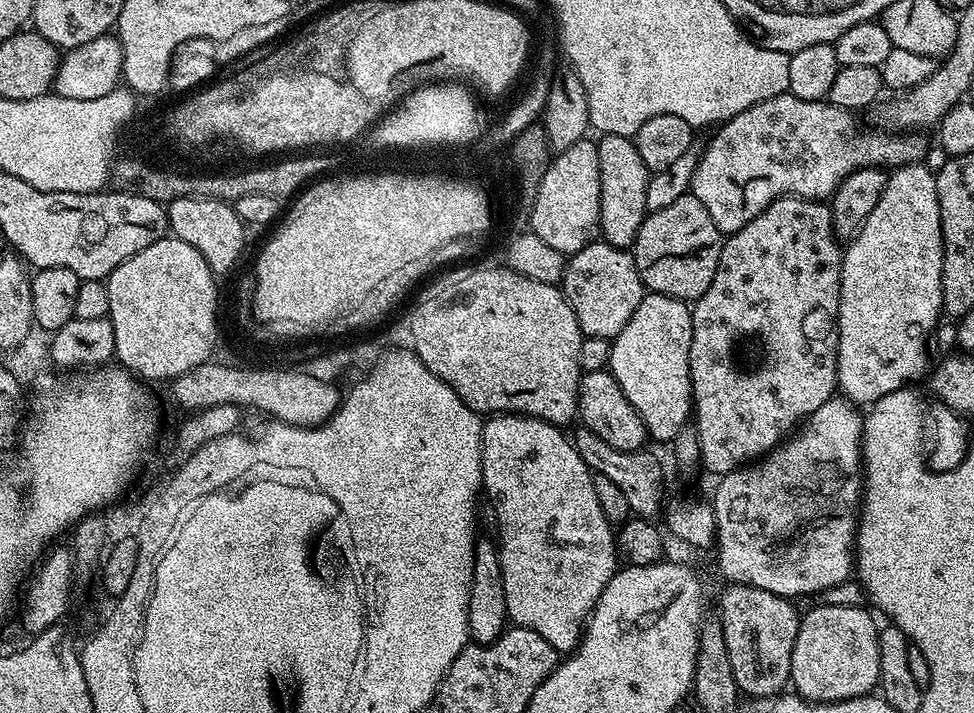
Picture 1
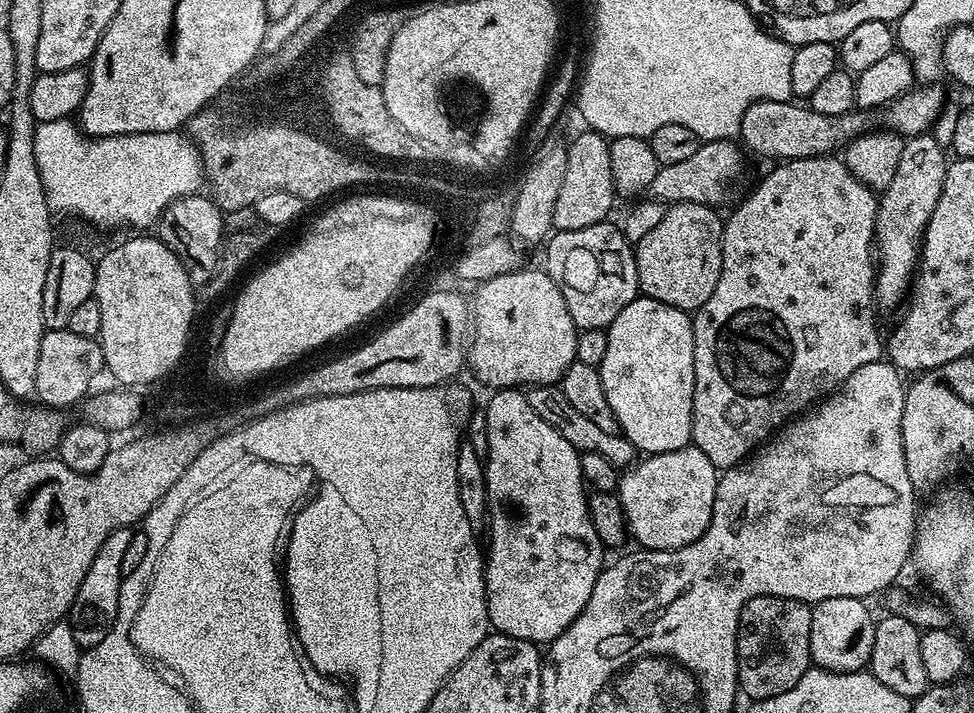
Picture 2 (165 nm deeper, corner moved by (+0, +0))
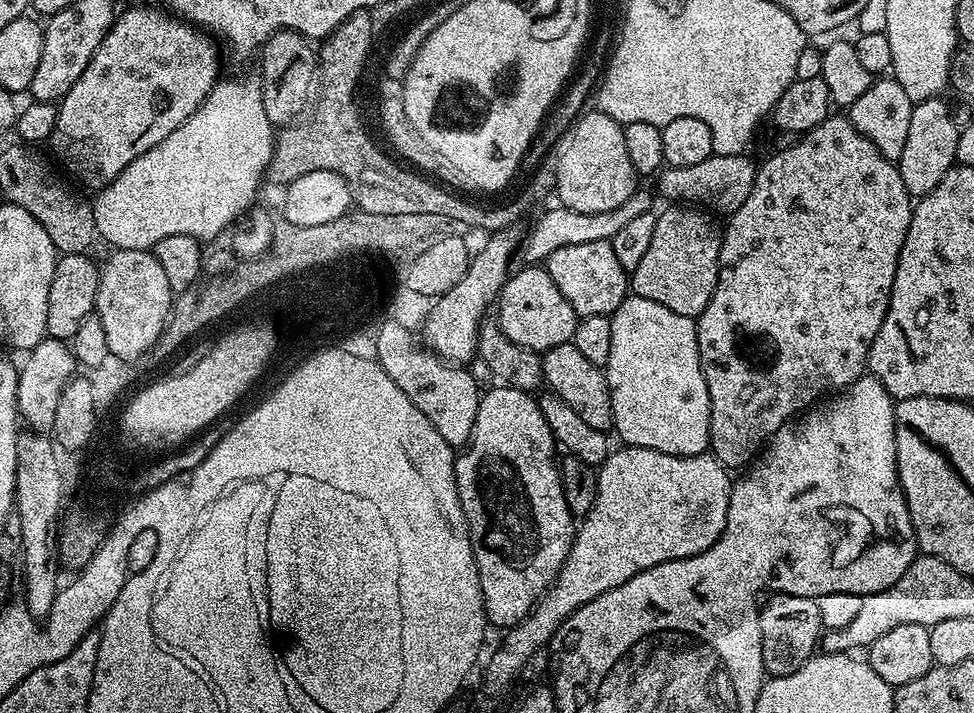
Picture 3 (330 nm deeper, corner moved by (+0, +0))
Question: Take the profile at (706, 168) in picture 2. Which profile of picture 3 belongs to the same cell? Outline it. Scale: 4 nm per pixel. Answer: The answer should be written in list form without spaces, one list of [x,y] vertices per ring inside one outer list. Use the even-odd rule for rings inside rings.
[[[644,186],[637,187],[634,194],[630,194],[630,198],[626,198],[626,202],[622,202],[622,206],[618,206],[618,210],[610,210],[606,214],[582,214],[578,210],[570,210],[563,206],[555,206],[549,212],[544,212],[536,220],[536,225],[528,232],[528,237],[522,240],[522,254],[524,250],[523,263],[528,266],[536,266],[541,262],[547,261],[550,254],[554,254],[554,250],[558,250],[562,246],[582,246],[582,242],[602,242],[603,240],[611,241],[614,234],[618,234],[618,230],[622,230],[622,226],[626,226],[633,218],[638,218],[638,214],[646,214],[653,211],[652,196],[644,189]]]

